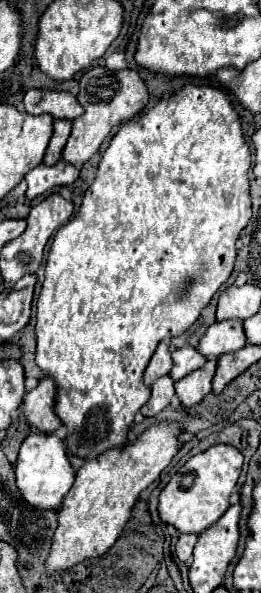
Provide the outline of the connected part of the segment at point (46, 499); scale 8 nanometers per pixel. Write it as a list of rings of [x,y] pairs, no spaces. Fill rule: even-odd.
[[[32,431],[24,439],[16,461],[16,485],[24,495],[24,499],[40,509],[58,509],[62,505],[64,495],[70,491],[72,483],[74,483],[74,469],[66,457],[64,443],[56,435]]]

